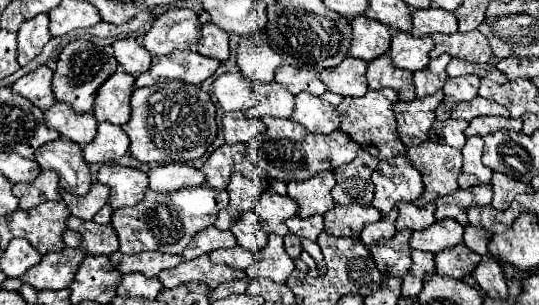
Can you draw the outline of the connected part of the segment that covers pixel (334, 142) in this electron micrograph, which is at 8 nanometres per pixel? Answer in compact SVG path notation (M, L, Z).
M263 118L265 132L259 134L249 148L249 158L255 166L265 170L271 178L291 182L291 180L305 180L315 176L319 170L335 170L337 166L351 162L361 148L355 140L349 140L341 130L333 134L313 134L307 128L295 124L293 120L285 118Z

